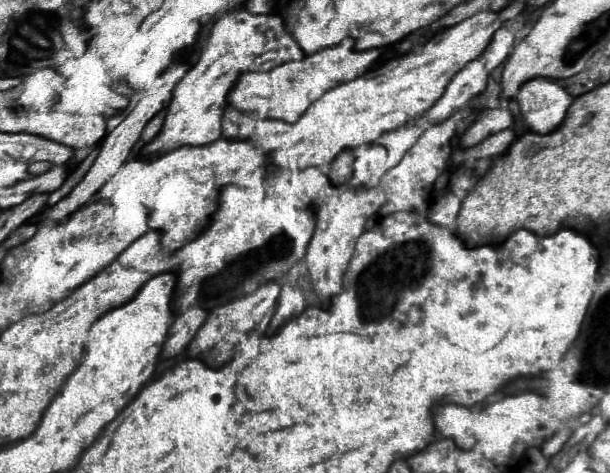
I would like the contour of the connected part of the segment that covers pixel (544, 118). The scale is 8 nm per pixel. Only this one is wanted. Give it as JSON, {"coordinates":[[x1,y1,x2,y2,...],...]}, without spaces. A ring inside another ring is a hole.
{"coordinates":[[535,79,523,85,517,95,527,129,539,135,555,131,573,103,573,97,555,81]]}

